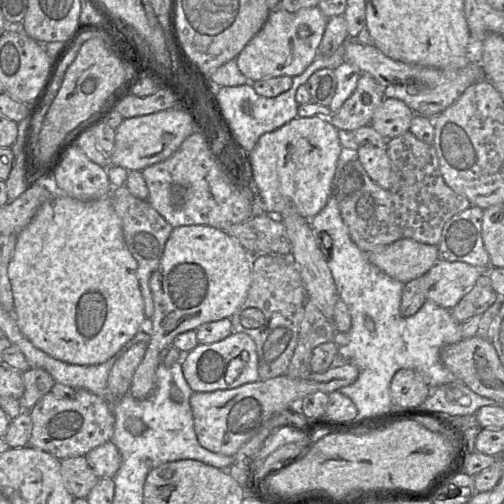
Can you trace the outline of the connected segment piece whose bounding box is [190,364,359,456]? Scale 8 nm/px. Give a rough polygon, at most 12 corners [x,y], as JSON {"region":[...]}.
{"region":[[354,364],[194,392],[199,444],[234,456],[274,415],[358,378]]}

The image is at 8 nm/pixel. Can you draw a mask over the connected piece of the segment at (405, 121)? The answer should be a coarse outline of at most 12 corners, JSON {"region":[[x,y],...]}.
{"region":[[384,98],[370,125],[386,139],[410,131],[413,110]]}

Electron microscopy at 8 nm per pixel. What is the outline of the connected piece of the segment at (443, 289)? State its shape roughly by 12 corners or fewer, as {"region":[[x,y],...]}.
{"region":[[437,261],[426,300],[452,309],[488,269]]}

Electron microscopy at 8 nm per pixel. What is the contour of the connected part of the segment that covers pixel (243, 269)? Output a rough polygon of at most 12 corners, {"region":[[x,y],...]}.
{"region":[[173,228],[149,285],[153,329],[129,393],[174,338],[230,318],[252,258],[225,231]]}

